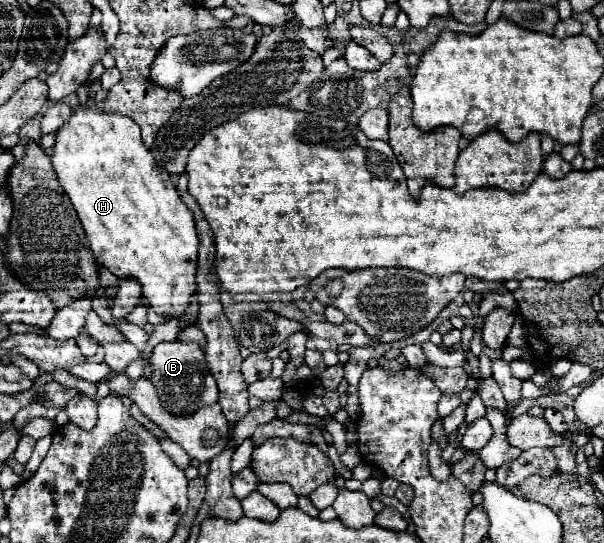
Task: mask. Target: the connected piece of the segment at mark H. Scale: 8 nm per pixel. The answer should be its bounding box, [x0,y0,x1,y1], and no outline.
[52,106,198,318]

